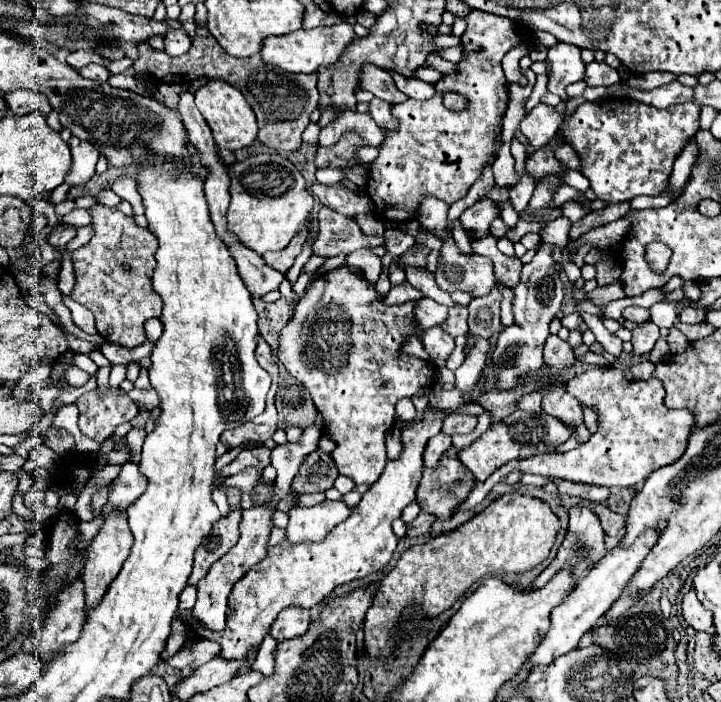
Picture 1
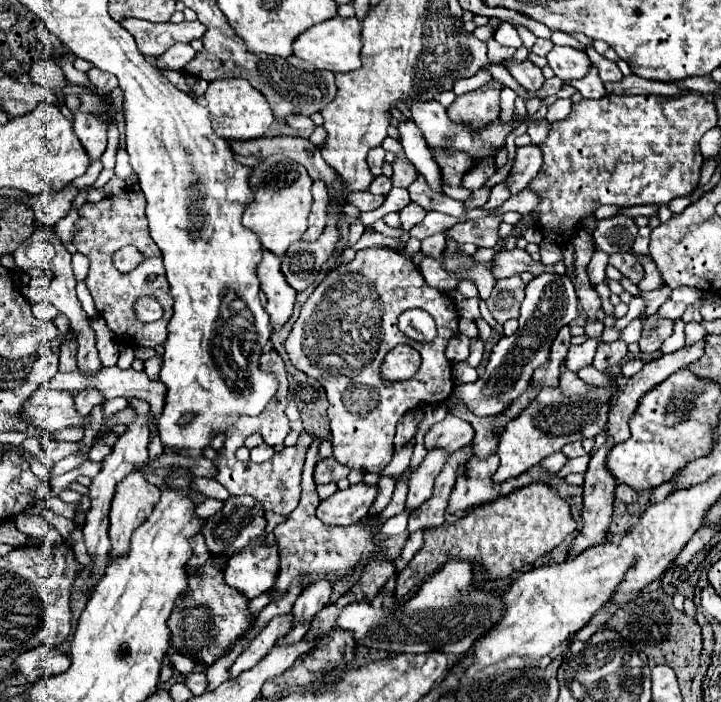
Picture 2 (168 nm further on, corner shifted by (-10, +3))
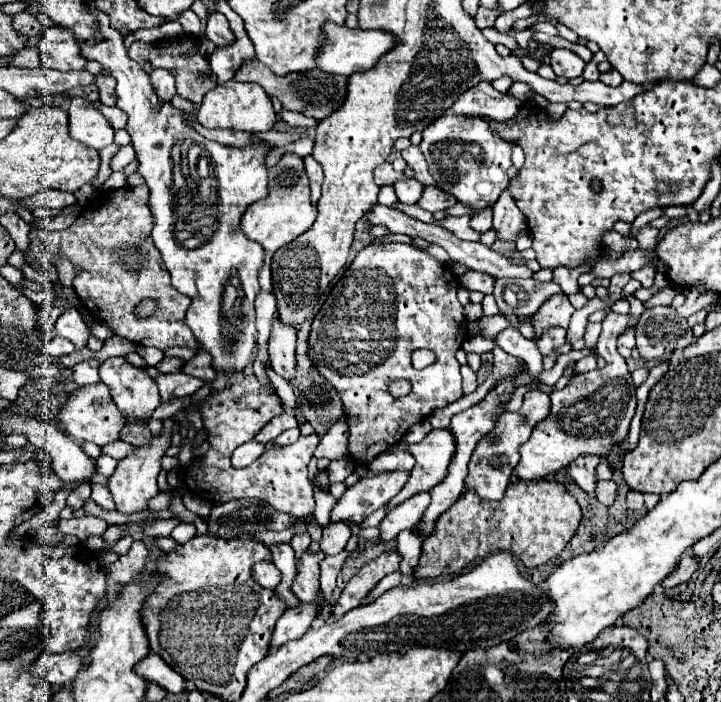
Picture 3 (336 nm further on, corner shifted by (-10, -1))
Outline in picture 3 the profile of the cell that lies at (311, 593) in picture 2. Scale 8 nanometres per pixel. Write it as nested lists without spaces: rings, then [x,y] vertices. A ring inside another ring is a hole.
[[[305,550],[297,564],[297,574],[291,584],[291,590],[301,602],[313,602],[319,592],[319,562],[325,558],[325,554]]]

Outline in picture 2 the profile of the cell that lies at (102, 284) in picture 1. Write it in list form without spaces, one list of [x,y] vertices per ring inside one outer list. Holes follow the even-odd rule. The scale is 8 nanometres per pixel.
[[[123,190],[121,194],[107,196],[97,204],[87,202],[79,210],[79,214],[81,214],[81,220],[77,224],[79,232],[75,234],[73,244],[75,244],[77,252],[85,254],[91,262],[85,284],[93,296],[97,312],[107,322],[107,326],[115,334],[115,338],[125,342],[127,346],[155,348],[157,344],[163,344],[163,340],[167,338],[167,324],[173,314],[173,298],[167,294],[169,284],[165,278],[165,268],[163,268],[159,248],[155,246],[155,242],[151,242],[151,236],[149,236],[143,194],[137,194],[133,190]],[[127,244],[135,246],[143,254],[143,262],[131,272],[119,274],[119,270],[113,266],[113,254]],[[141,296],[155,298],[165,310],[163,318],[159,318],[153,324],[141,322],[135,314],[135,304]]]

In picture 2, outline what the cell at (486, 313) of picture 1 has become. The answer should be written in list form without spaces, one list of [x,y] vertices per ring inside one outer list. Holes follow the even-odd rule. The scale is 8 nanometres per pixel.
[[[509,276],[497,280],[491,298],[487,298],[487,308],[493,318],[503,324],[509,318],[519,318],[519,306],[525,296],[525,282],[519,276]]]

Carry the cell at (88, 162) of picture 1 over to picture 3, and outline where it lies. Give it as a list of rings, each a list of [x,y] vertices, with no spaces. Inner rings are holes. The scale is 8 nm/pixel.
[[[73,98],[67,106],[69,112],[69,134],[87,146],[101,150],[113,142],[115,130],[109,120],[83,98]]]

